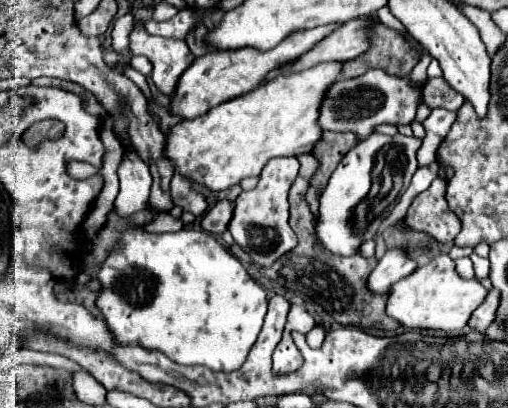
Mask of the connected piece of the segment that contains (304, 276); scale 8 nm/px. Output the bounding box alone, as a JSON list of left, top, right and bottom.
[259,154,401,336]

